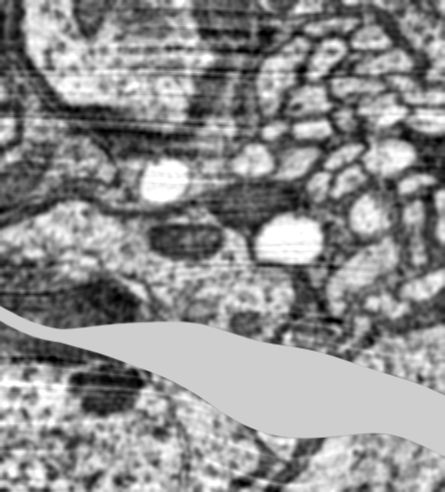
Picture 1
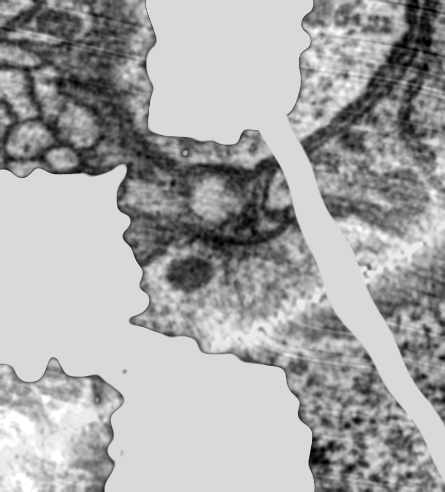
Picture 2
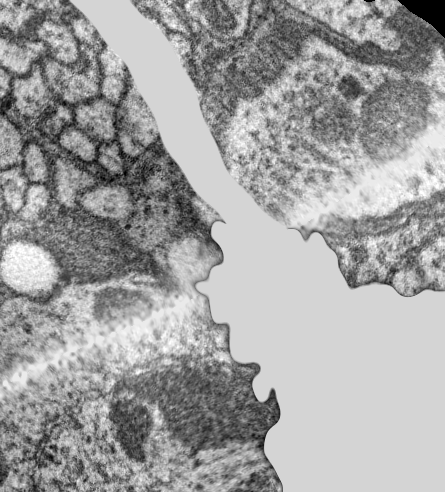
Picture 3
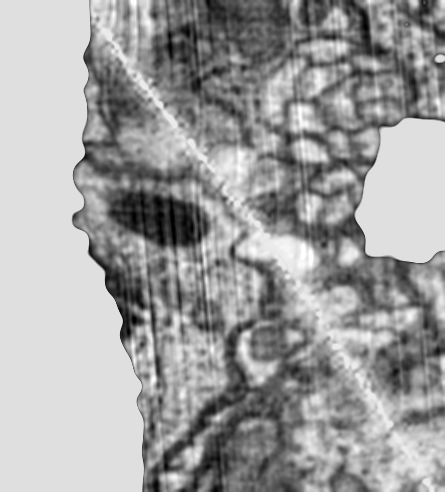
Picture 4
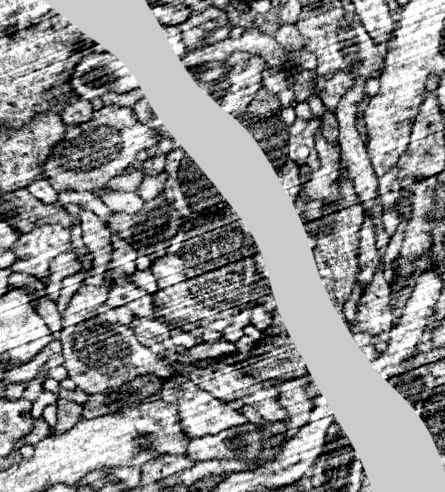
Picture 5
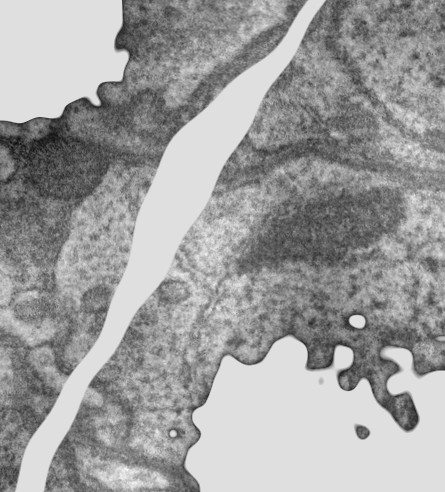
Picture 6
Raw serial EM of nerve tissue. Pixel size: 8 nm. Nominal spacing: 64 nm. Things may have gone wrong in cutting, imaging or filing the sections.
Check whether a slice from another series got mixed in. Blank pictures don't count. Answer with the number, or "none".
5

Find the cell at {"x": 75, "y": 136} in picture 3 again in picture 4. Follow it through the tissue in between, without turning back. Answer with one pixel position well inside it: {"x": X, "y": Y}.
{"x": 308, "y": 152}

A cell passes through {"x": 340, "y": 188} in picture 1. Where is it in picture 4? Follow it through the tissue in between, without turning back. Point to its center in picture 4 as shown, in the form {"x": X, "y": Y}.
{"x": 338, "y": 208}

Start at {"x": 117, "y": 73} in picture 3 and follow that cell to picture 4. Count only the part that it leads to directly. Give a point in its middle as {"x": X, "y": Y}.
{"x": 311, "y": 83}

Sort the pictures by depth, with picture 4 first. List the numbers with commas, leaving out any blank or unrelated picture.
4, 1, 3, 2, 6

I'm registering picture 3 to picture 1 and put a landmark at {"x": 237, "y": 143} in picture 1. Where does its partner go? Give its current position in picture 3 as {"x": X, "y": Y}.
{"x": 145, "y": 194}

